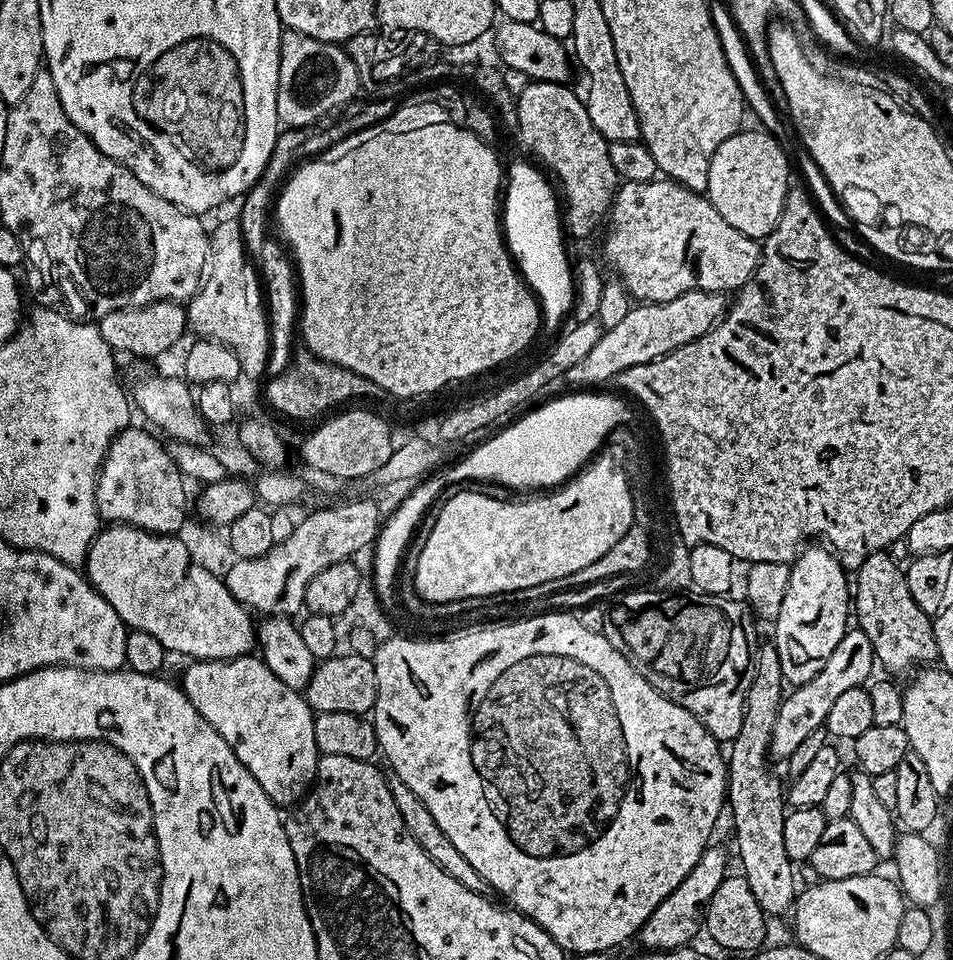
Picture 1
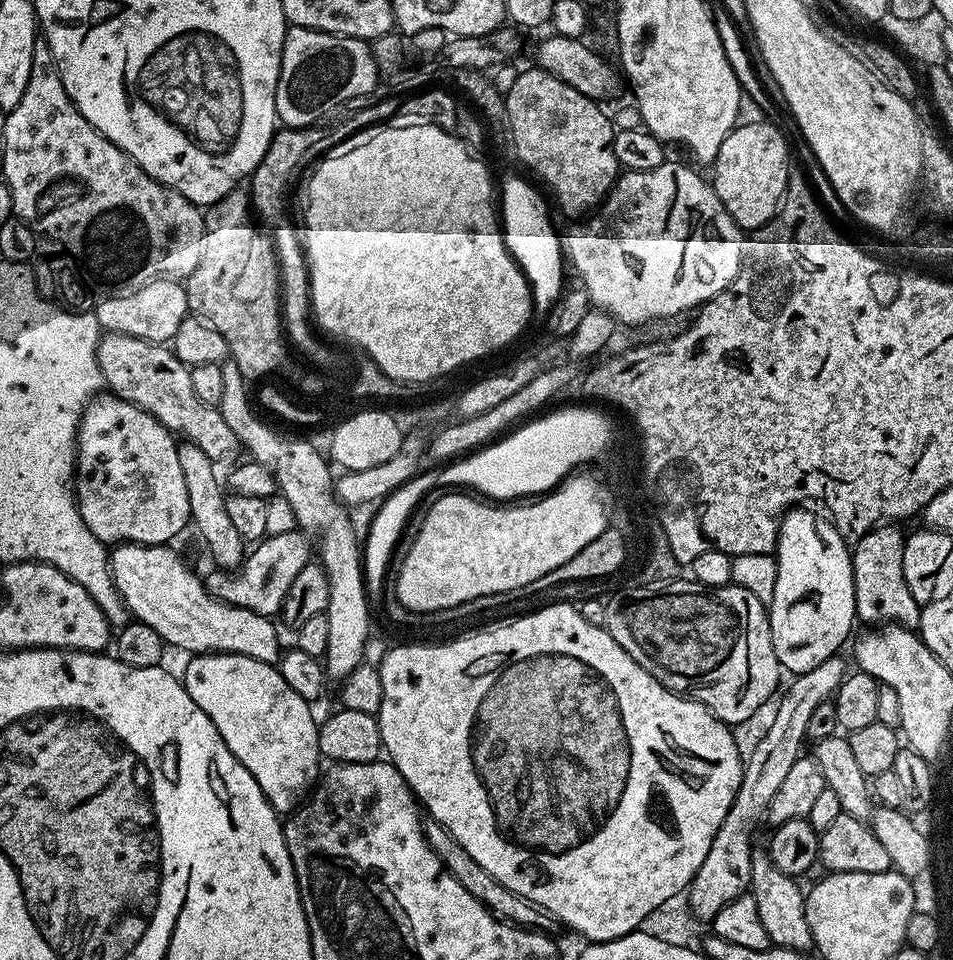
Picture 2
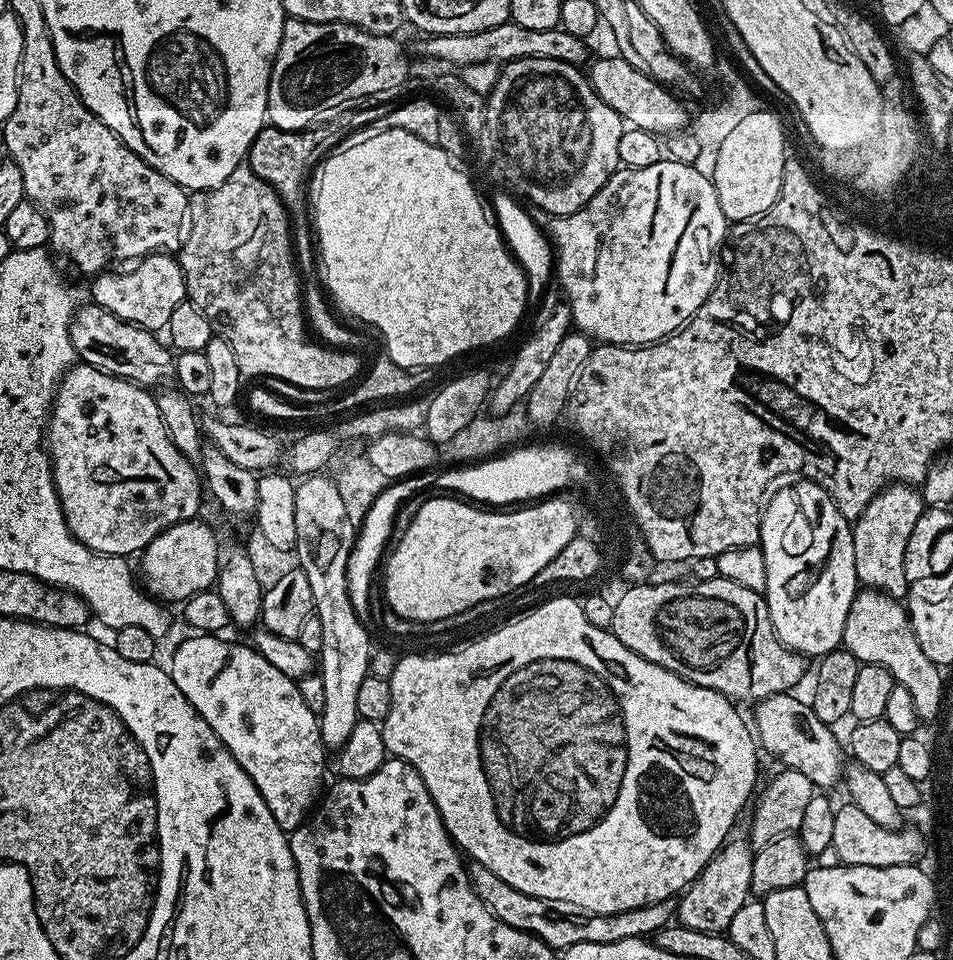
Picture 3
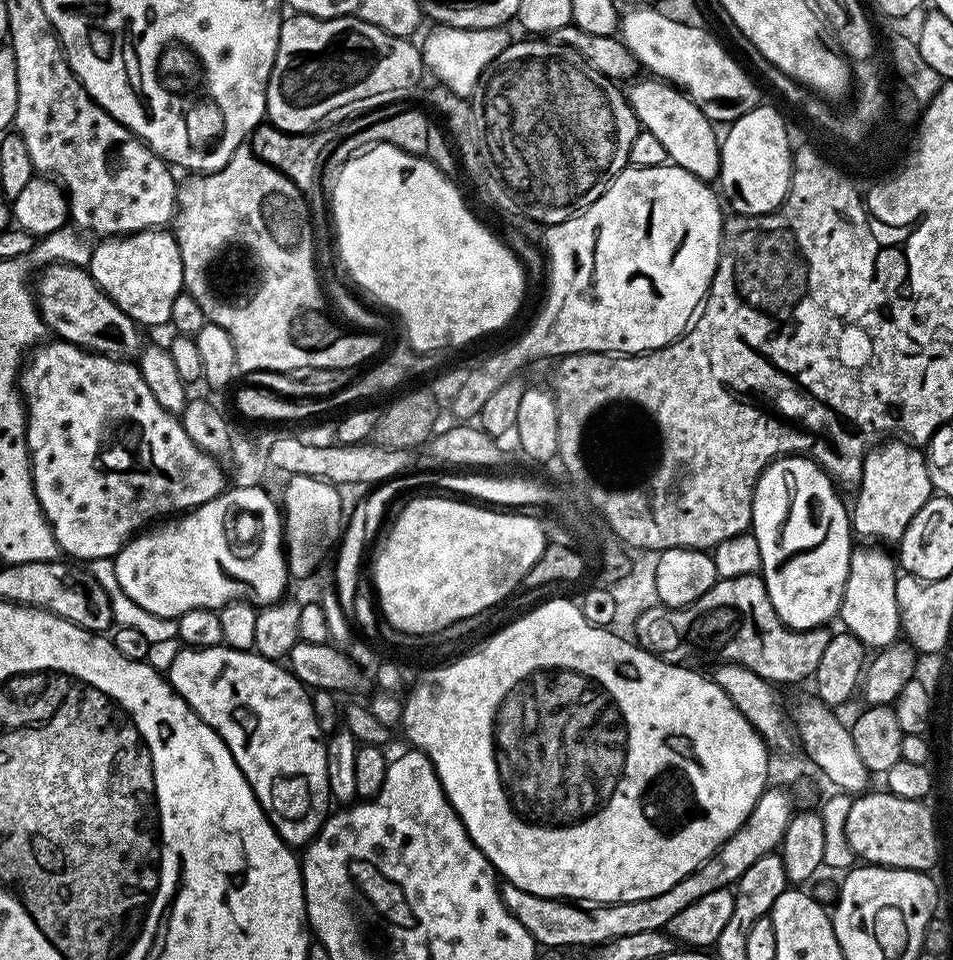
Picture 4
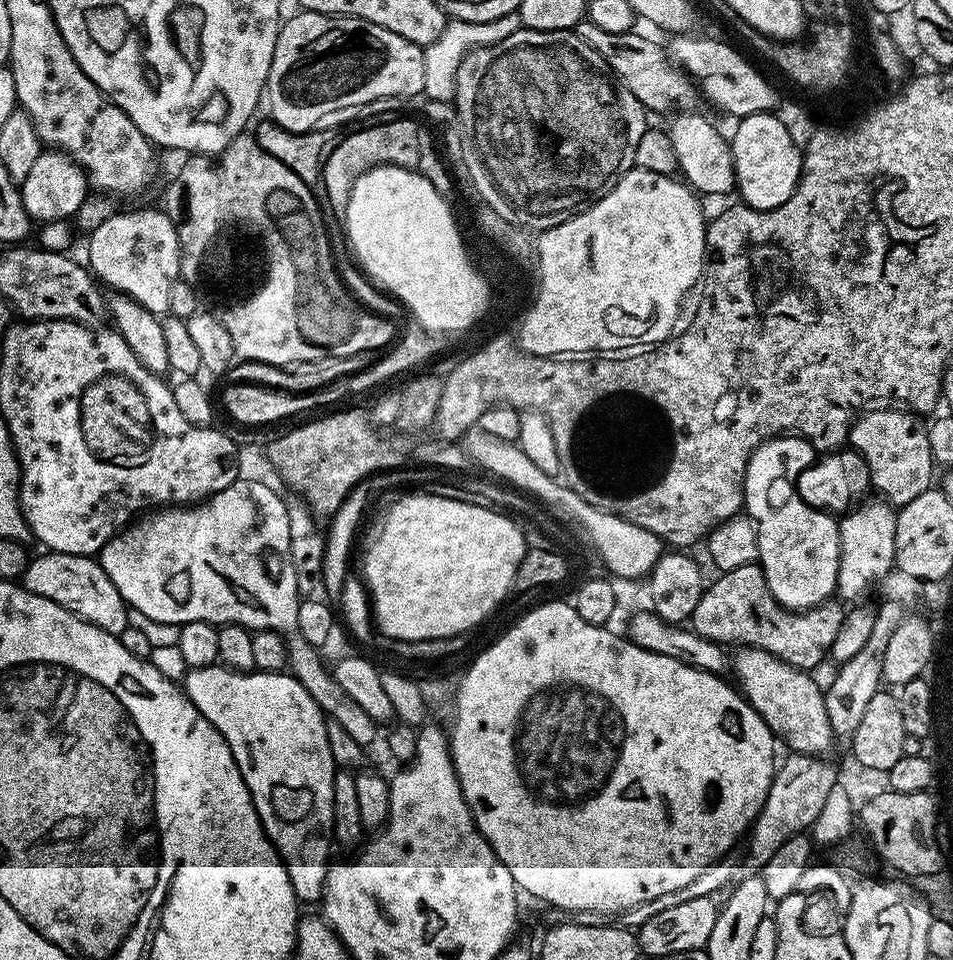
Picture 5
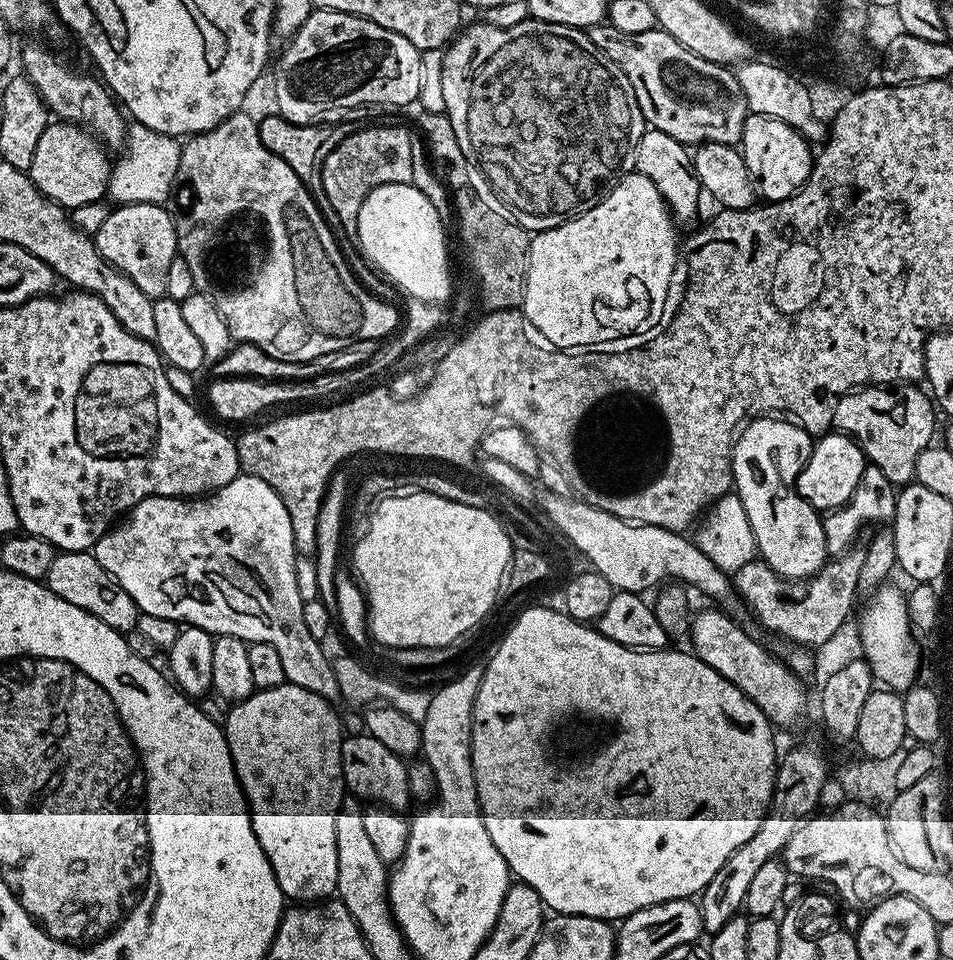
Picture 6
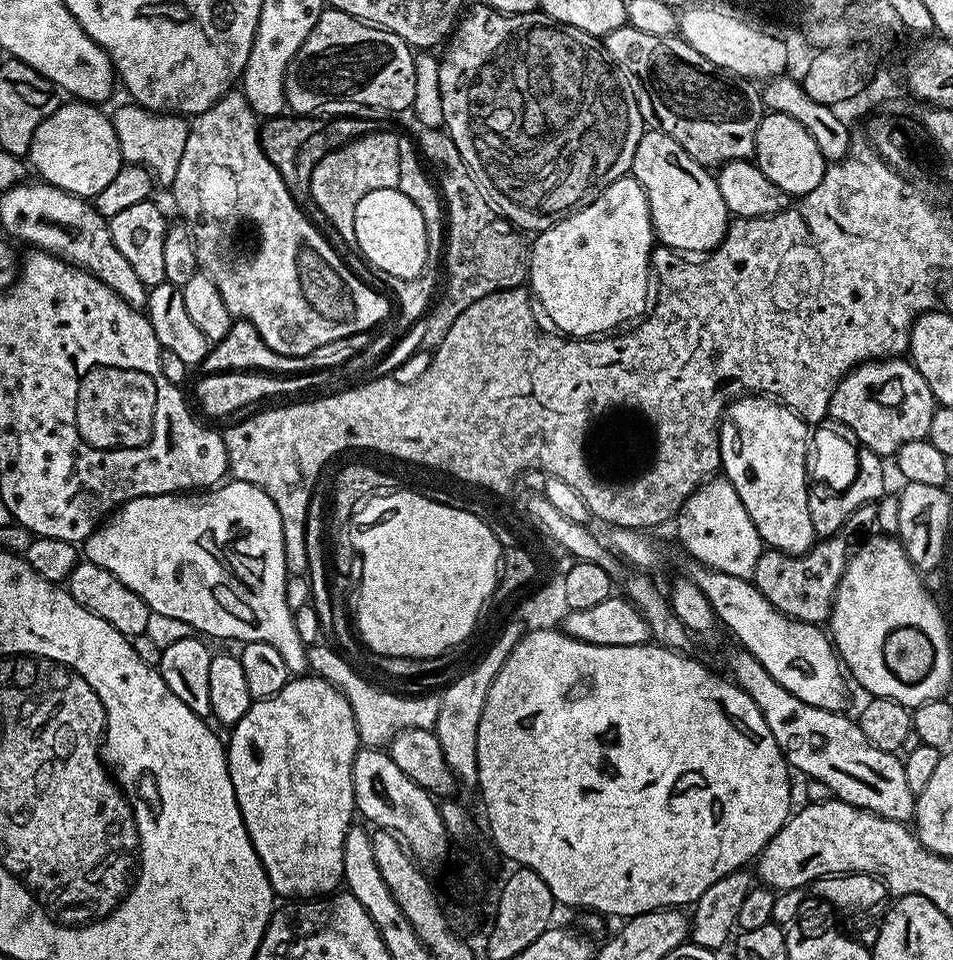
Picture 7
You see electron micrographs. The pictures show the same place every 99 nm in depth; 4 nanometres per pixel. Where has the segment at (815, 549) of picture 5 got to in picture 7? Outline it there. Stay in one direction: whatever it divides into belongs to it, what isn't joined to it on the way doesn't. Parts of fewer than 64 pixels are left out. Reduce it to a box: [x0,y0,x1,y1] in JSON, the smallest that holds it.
[720,394,817,556]

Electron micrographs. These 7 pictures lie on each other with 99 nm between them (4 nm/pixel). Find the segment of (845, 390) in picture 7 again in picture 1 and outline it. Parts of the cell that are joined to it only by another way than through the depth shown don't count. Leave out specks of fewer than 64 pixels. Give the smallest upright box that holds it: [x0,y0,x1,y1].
[854,551,937,673]

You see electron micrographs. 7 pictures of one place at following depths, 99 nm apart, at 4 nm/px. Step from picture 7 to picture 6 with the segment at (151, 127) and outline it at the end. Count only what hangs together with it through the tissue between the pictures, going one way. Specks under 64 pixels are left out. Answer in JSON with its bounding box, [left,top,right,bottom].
[107,122,181,205]

